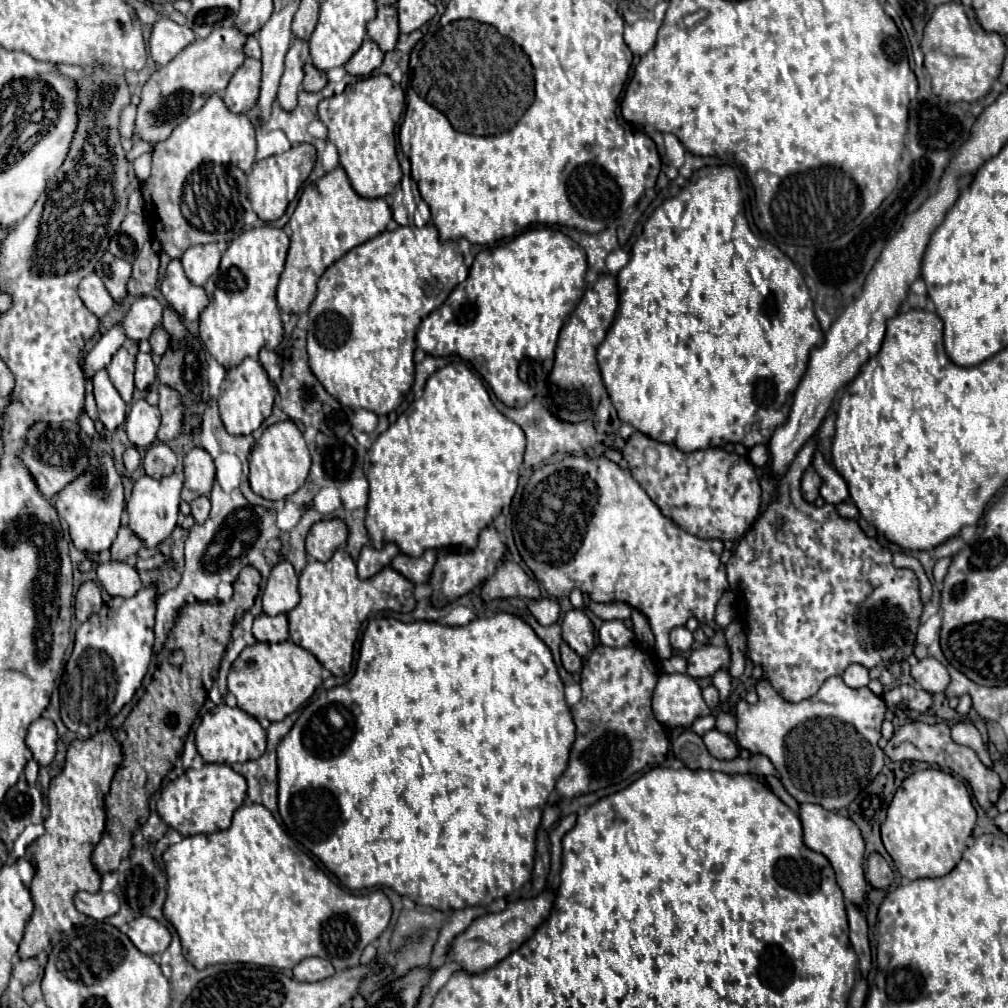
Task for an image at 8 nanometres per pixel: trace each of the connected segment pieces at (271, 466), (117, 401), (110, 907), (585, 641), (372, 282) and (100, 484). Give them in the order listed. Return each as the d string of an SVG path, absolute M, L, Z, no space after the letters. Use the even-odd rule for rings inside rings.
M291 420L277 422L277 424L265 428L263 436L251 450L249 484L255 494L259 494L267 500L283 500L303 486L303 482L309 474L309 468L311 468L311 456L309 456L307 444L305 444L299 428Z
M99 370L93 376L93 386L95 386L93 394L97 400L97 408L99 408L99 418L109 432L115 432L125 422L127 404L121 400L119 392L111 384L107 370Z
M77 892L75 906L81 914L85 914L93 920L105 920L119 912L119 898L115 894L107 894L107 892L97 892L97 894Z
M569 610L563 618L563 640L579 654L587 656L595 646L595 628L583 610Z
M433 224L423 228L399 226L393 232L383 232L349 250L319 278L317 298L309 308L307 352L313 374L343 406L355 410L365 408L375 414L393 412L401 404L401 396L409 392L413 384L413 350L417 326L429 312L439 308L451 290L465 278L467 266L457 248L457 242L441 242Z
M107 454L93 458L89 470L59 492L55 508L59 516L65 518L65 522L69 524L69 534L77 550L81 552L109 550L117 536L121 512L125 508L121 476L113 466L113 458Z

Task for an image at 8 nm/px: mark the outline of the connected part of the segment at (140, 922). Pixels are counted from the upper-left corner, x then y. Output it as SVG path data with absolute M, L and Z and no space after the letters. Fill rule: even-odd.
M139 916L131 920L127 936L137 946L137 950L141 950L147 956L163 954L171 942L171 932L155 918L149 918L149 916Z

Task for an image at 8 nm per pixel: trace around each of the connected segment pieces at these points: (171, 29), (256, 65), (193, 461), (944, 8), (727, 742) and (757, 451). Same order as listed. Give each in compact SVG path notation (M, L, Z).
M159 18L149 38L149 50L155 64L165 66L173 56L177 56L193 40L195 36L187 26L179 26L169 18Z
M245 58L243 66L233 74L223 94L223 102L229 108L229 112L247 114L257 102L259 84L261 84L261 62Z
M191 448L185 454L185 484L181 498L193 502L199 496L209 496L215 482L213 458L203 448Z
M947 2L937 6L921 40L925 54L925 70L931 76L933 94L947 102L975 102L987 96L1001 74L1001 66L1007 54L1003 36L985 32L971 8L959 2Z
M709 730L703 736L703 742L705 742L707 750L711 752L711 756L715 756L719 760L733 760L739 754L737 742L731 736L727 736L727 734L719 732L719 730Z
M757 444L757 446L753 446L753 448L751 448L751 454L749 454L749 458L751 458L753 466L757 466L757 468L765 468L765 466L767 466L767 462L769 462L767 448L765 448L763 444Z

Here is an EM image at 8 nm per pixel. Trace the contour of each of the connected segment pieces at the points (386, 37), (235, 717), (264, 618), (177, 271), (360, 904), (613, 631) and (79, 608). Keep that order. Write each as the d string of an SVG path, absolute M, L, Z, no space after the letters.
M379 6L377 16L367 24L367 34L381 48L381 52L393 50L399 36L395 6Z
M219 704L211 712L207 712L201 718L201 724L195 736L197 736L197 750L203 756L203 760L215 762L215 764L235 764L257 760L263 756L265 744L267 744L267 732L261 728L257 718L249 716L237 706L231 708L227 704Z
M261 614L253 622L253 636L259 642L285 642L289 640L289 622L285 614Z
M179 260L169 262L165 280L161 284L161 294L167 300L167 306L187 322L197 322L199 314L209 304L205 290L187 280Z
M247 804L247 806L237 808L233 814L233 824L229 830L221 830L215 834L187 836L179 844L169 846L167 852L163 854L163 862L165 862L167 874L167 898L165 906L163 906L163 914L175 926L179 938L183 940L181 946L183 946L185 958L195 968L205 968L211 964L243 962L243 964L257 964L257 966L269 966L269 968L283 968L285 970L285 968L295 968L305 958L319 956L319 958L329 960L335 966L335 970L349 970L349 968L359 966L359 956L365 950L365 946L375 942L379 938L379 934L389 926L389 920L391 920L391 902L381 890L369 892L369 894L351 894L351 892L345 892L343 888L339 888L305 852L301 852L295 846L295 842L283 832L283 828L277 824L273 814L263 804Z
M609 620L603 622L603 626L599 628L599 640L605 646L611 648L623 648L623 646L631 646L633 644L633 630L627 628L621 620Z
M95 582L81 584L77 596L75 596L75 618L77 622L85 622L93 612L99 612L103 606L103 598L99 592L99 586Z

